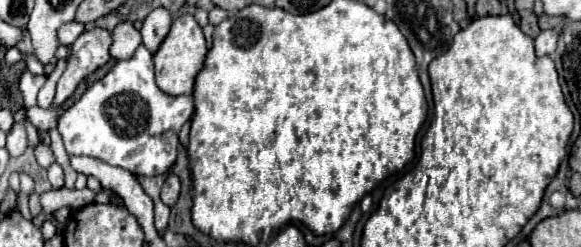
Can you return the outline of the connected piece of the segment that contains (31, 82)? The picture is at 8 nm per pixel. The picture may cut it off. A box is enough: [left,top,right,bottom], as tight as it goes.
[18,70,46,108]

